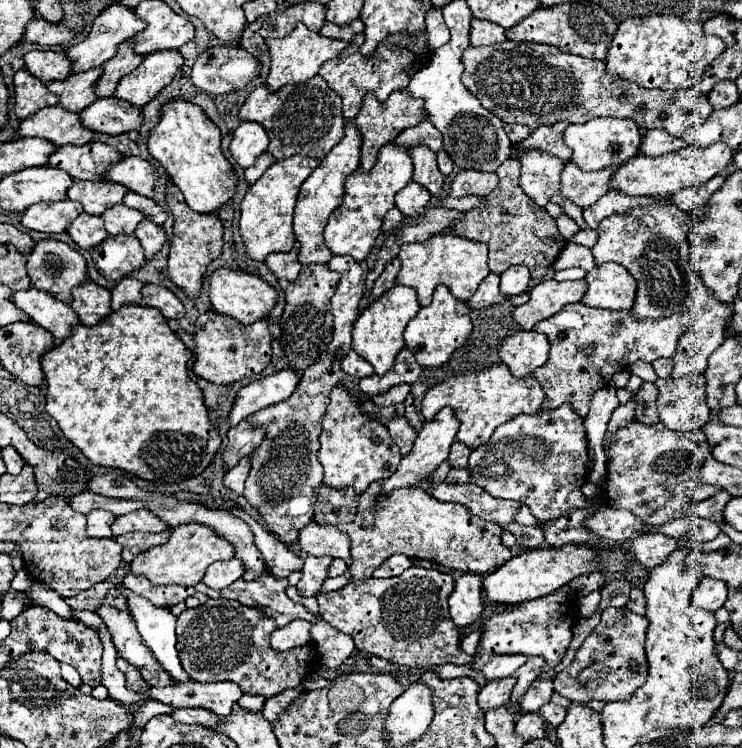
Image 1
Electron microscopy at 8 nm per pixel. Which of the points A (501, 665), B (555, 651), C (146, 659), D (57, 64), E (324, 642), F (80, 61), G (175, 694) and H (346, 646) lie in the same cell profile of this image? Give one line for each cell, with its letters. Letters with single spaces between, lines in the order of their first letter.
A
B
C
D
E H
F
G

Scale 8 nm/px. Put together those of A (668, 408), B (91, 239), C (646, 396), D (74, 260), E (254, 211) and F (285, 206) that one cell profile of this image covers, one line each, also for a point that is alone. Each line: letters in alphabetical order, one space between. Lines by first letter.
A
B
C
D
E F

